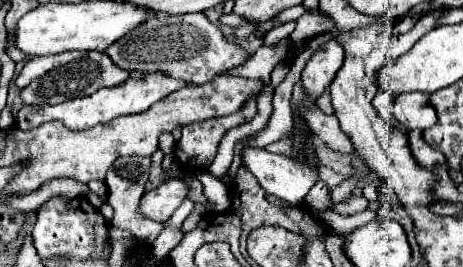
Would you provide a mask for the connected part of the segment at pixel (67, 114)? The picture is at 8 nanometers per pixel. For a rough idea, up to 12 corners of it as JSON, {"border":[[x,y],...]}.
{"border":[[164,73],[128,79],[58,105],[22,107],[22,131],[48,121],[88,129],[146,111],[186,83]]}

